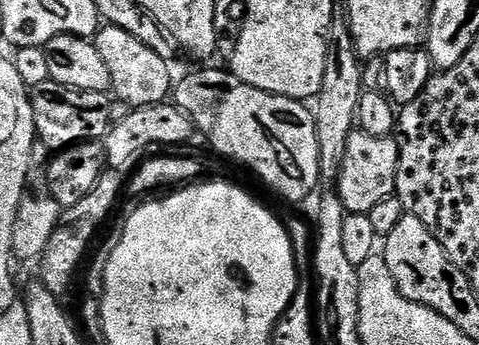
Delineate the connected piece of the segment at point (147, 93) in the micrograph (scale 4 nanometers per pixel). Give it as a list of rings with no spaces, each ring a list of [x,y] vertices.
[[[105,24],[97,31],[95,35],[95,45],[99,56],[103,56],[103,64],[107,64],[107,72],[111,72],[111,90],[121,102],[126,102],[126,107],[136,108],[138,106],[159,106],[162,105],[170,97],[171,91],[175,86],[175,78],[169,75],[171,70],[170,63],[163,60],[163,56],[151,52],[151,48],[147,48],[147,44],[135,40],[135,36],[131,36],[131,32],[123,32],[123,28],[115,28],[114,26]]]

